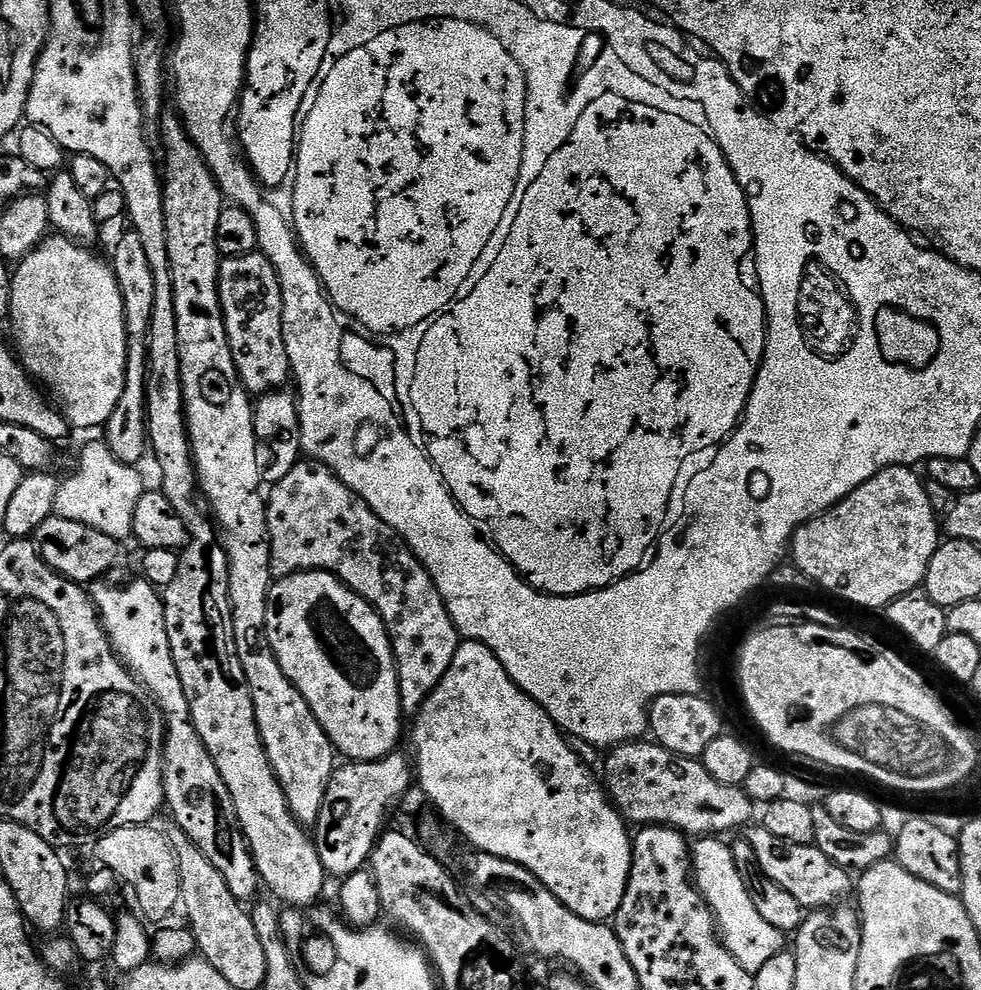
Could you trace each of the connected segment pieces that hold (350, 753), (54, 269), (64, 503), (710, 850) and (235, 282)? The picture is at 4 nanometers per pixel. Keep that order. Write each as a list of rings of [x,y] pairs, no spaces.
[[[295,572],[292,576],[279,577],[269,590],[266,630],[270,638],[270,646],[282,666],[286,678],[290,678],[290,682],[300,691],[302,698],[306,698],[310,710],[326,730],[333,748],[341,757],[346,756],[344,758],[349,761],[374,761],[397,751],[399,744],[396,743],[400,740],[400,731],[404,728],[404,712],[406,713],[405,705],[400,698],[400,672],[396,668],[396,655],[392,652],[392,637],[389,636],[388,628],[371,604],[367,604],[354,589],[345,586],[331,572]]]
[[[52,234],[49,235],[47,238],[41,240],[39,248],[35,248],[32,253],[30,253],[28,256],[24,257],[23,260],[19,261],[15,265],[14,271],[12,273],[12,293],[10,294],[10,310],[12,311],[11,317],[10,317],[10,325],[12,324],[12,328],[14,331],[16,331],[16,340],[14,336],[14,348],[15,351],[18,353],[18,359],[21,364],[24,365],[24,371],[28,373],[29,376],[35,378],[41,385],[42,383],[45,384],[43,387],[47,389],[49,393],[54,397],[56,395],[55,403],[58,405],[61,412],[64,413],[65,418],[68,420],[69,425],[73,429],[76,428],[96,428],[99,426],[107,425],[108,419],[111,418],[111,416],[114,414],[114,410],[118,406],[118,398],[122,398],[122,390],[124,389],[124,383],[126,382],[126,370],[128,369],[128,335],[126,334],[126,322],[124,321],[124,306],[123,306],[123,296],[120,293],[119,283],[116,280],[116,275],[113,272],[113,267],[111,263],[107,259],[99,260],[98,257],[95,256],[94,253],[91,252],[91,247],[88,246],[81,246],[77,241],[70,240],[68,237],[61,235],[61,234]]]
[[[103,439],[90,441],[80,456],[80,469],[57,487],[55,515],[70,518],[70,522],[82,522],[94,530],[102,530],[102,534],[118,542],[124,542],[132,536],[134,510],[138,498],[142,498],[146,490],[140,470],[122,462]]]
[[[700,838],[695,841],[692,848],[694,879],[700,893],[716,915],[724,945],[744,969],[755,974],[762,970],[762,966],[766,966],[766,962],[770,962],[770,958],[774,958],[774,954],[785,951],[786,936],[774,926],[770,926],[770,922],[766,922],[762,914],[758,914],[758,906],[754,906],[754,898],[750,898],[746,882],[742,874],[738,874],[731,847],[720,840],[723,839]]]
[[[257,250],[241,256],[226,256],[220,261],[220,305],[224,311],[224,321],[228,331],[228,341],[234,354],[236,369],[244,389],[259,398],[266,392],[283,389],[290,380],[290,365],[284,341],[284,299],[282,282],[271,258]]]

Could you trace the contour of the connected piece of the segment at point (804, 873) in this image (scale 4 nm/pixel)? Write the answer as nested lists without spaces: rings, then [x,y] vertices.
[[[762,826],[749,827],[746,839],[750,846],[754,846],[754,854],[758,854],[758,866],[762,866],[766,878],[782,886],[782,890],[793,895],[806,910],[831,909],[843,901],[840,899],[851,888],[853,891],[854,880],[848,869],[830,862],[830,858],[826,858],[826,854],[822,854],[822,850],[818,850],[815,844],[786,842],[786,838],[778,838]]]

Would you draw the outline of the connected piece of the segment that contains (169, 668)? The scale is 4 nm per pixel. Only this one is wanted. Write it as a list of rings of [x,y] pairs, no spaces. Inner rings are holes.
[[[137,578],[133,584],[124,584],[121,588],[116,584],[104,583],[108,582],[93,583],[90,588],[92,603],[96,605],[96,610],[100,614],[100,623],[104,626],[104,633],[108,636],[108,641],[111,642],[116,655],[128,665],[136,679],[151,692],[153,700],[164,714],[166,725],[164,798],[167,811],[172,811],[171,819],[192,839],[194,846],[198,846],[198,850],[202,850],[202,854],[206,854],[206,858],[210,858],[210,862],[214,862],[218,874],[222,874],[222,878],[226,878],[226,886],[230,886],[230,894],[234,894],[234,898],[241,902],[249,902],[248,900],[252,899],[255,901],[257,899],[255,896],[262,892],[260,874],[256,869],[252,852],[248,849],[248,839],[245,838],[240,823],[236,821],[236,811],[234,802],[230,798],[230,790],[226,790],[226,782],[222,782],[222,774],[218,774],[218,766],[214,766],[192,721],[186,690],[180,681],[178,666],[174,662],[170,650],[170,638],[166,634],[164,601],[161,593],[143,578]]]

